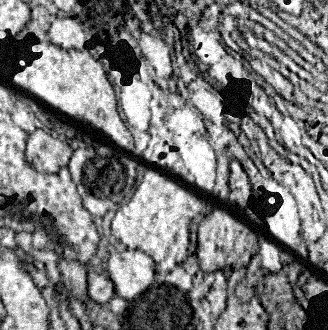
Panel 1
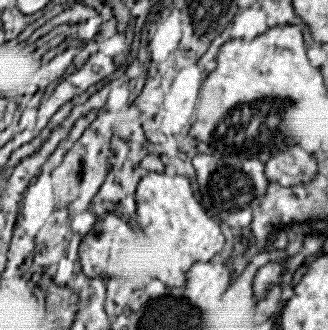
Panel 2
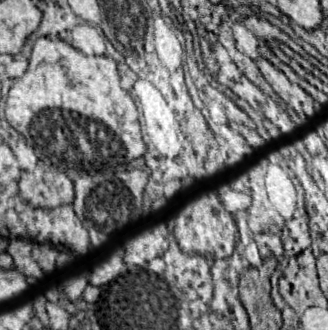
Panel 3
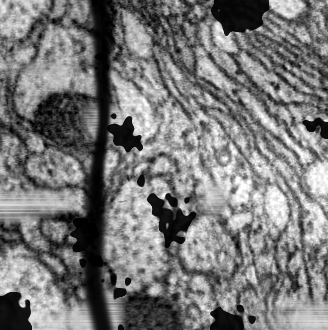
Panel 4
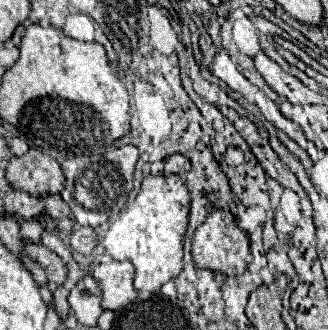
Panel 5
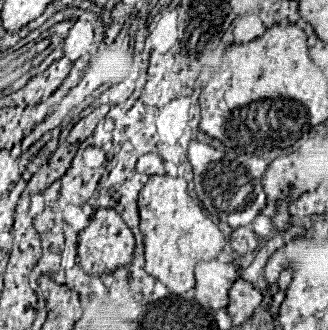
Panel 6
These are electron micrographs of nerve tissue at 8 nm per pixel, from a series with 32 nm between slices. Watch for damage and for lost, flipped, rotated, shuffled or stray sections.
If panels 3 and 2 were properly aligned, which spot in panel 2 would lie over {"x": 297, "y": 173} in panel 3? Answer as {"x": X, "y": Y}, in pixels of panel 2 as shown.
{"x": 22, "y": 186}

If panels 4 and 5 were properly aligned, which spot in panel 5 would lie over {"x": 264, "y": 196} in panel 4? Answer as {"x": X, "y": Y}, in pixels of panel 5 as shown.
{"x": 276, "y": 195}

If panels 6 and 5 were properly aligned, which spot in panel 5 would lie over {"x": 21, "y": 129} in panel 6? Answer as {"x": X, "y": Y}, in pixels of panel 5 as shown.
{"x": 306, "y": 129}

